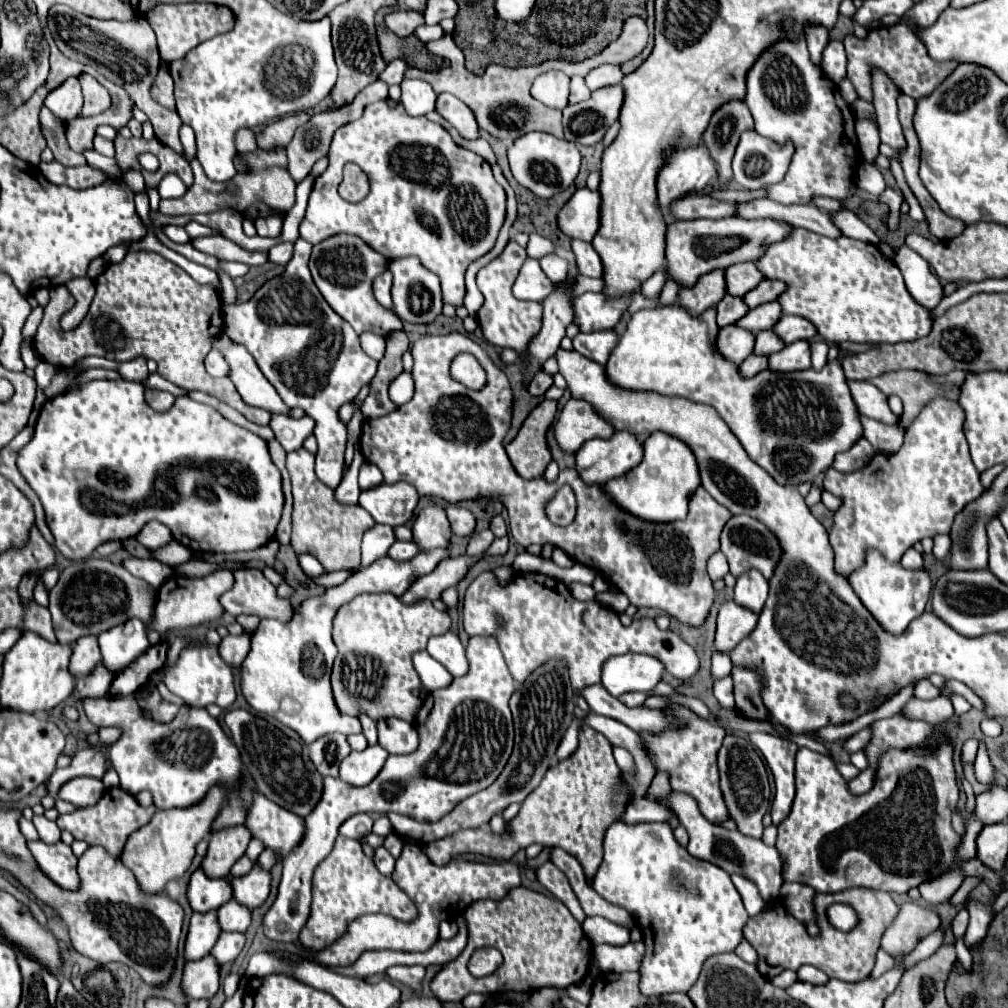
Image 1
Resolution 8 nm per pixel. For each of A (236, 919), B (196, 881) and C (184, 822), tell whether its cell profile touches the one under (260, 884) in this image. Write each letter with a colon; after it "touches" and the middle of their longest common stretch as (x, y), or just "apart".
A: touches (241, 904)
B: touches (230, 887)
C: apart

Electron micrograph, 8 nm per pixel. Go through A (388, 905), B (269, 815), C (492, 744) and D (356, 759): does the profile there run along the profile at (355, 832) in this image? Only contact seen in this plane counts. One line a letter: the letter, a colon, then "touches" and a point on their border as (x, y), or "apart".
A: touches (349, 837)
B: apart
C: touches (350, 817)
D: apart

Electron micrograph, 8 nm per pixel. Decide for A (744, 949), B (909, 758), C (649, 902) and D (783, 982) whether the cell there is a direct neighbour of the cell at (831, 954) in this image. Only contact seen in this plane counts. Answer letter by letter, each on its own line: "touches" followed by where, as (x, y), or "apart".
A: touches (754, 949)
B: touches (857, 887)
C: touches (744, 927)
D: touches (783, 970)

